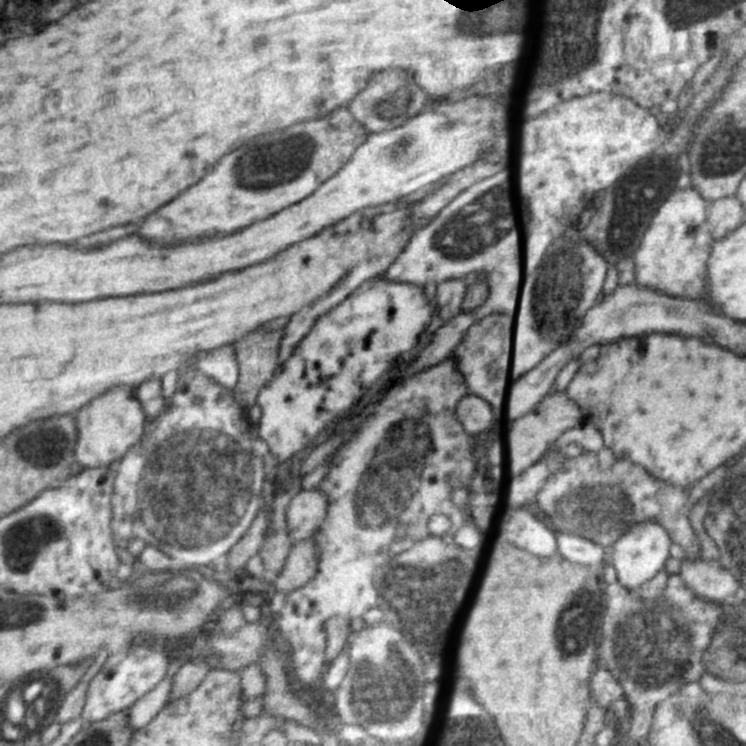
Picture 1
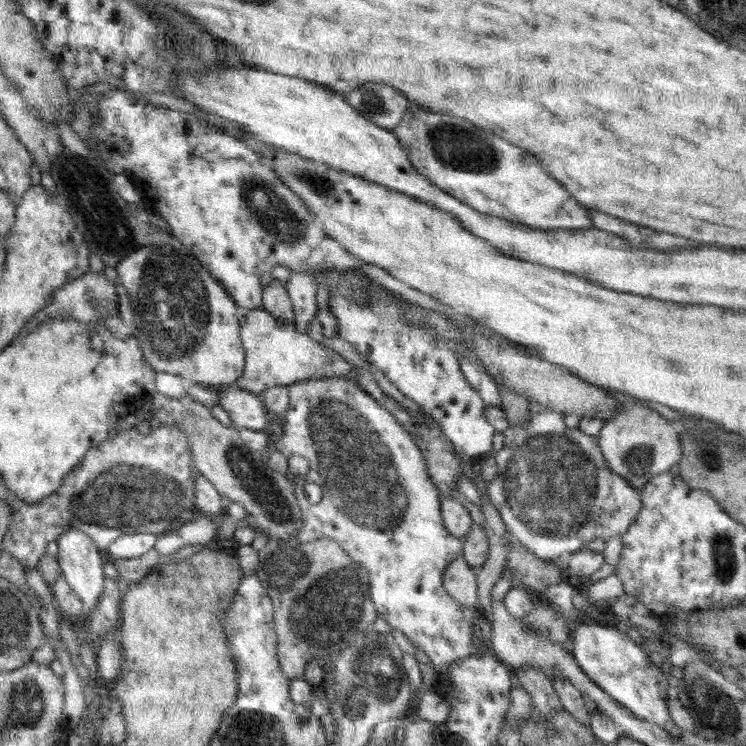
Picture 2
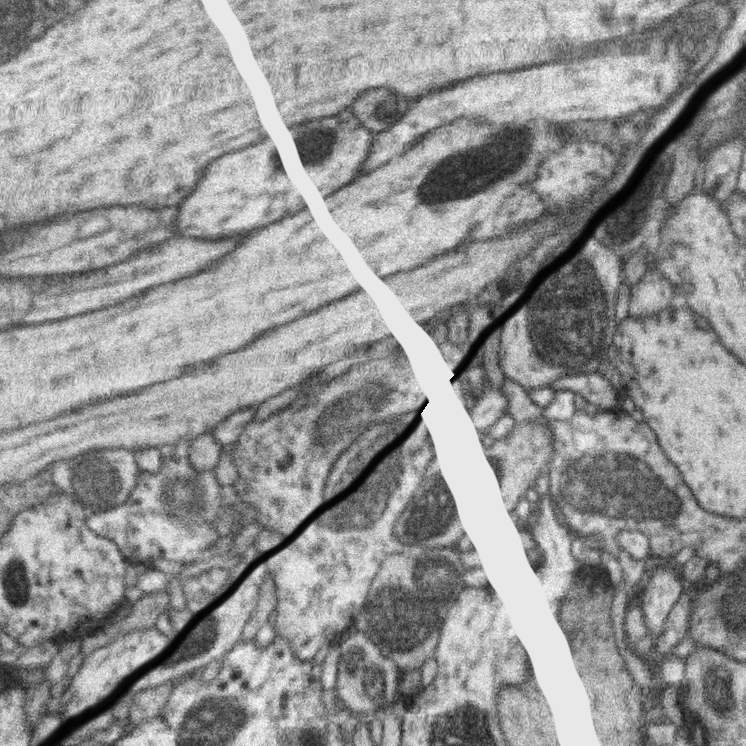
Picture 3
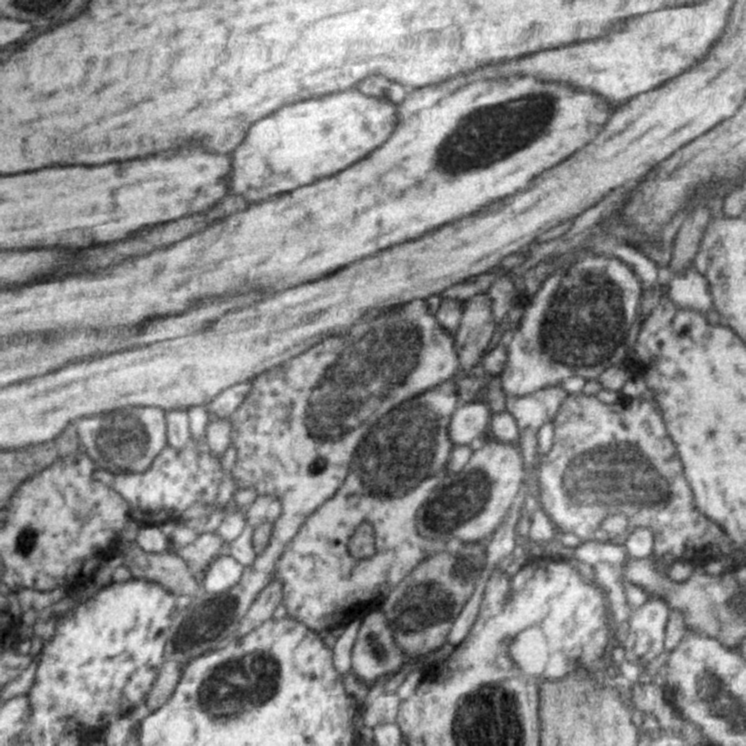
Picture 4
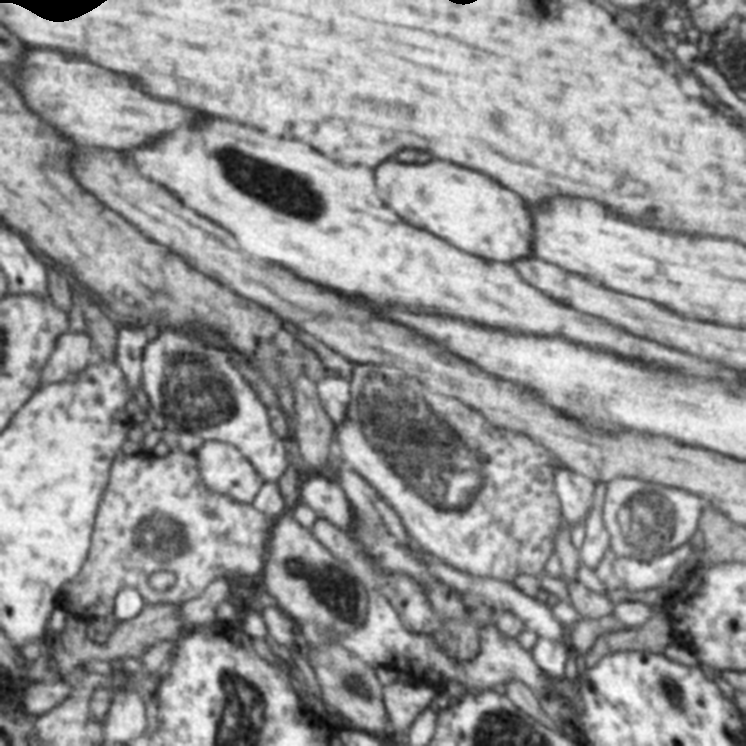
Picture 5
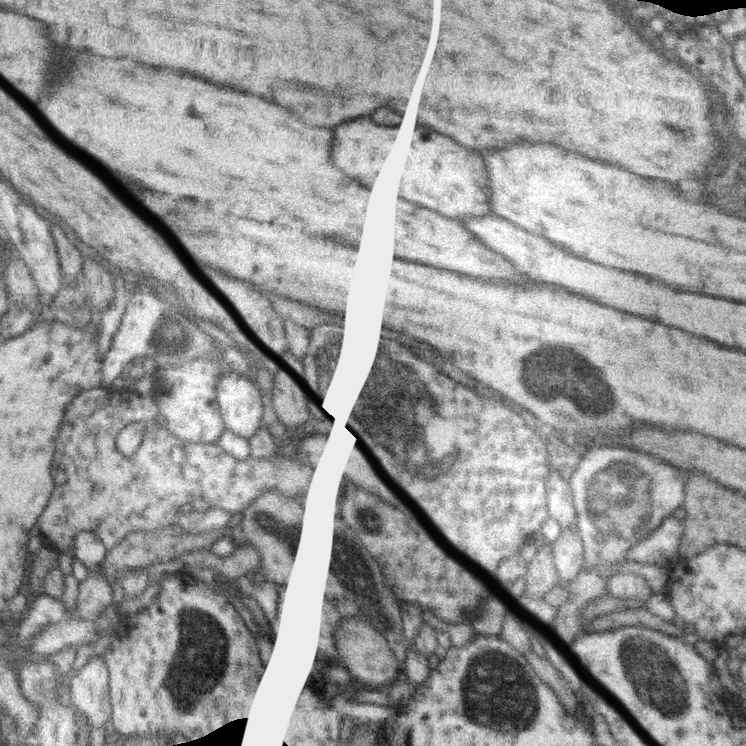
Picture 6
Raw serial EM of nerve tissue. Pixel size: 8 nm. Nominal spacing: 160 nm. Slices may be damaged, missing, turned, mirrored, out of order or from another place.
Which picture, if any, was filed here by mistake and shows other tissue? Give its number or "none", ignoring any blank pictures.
none

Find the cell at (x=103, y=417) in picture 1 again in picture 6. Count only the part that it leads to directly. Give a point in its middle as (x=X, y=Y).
(x=621, y=496)

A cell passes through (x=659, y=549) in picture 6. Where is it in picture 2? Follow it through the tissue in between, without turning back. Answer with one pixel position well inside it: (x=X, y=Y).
(x=554, y=490)

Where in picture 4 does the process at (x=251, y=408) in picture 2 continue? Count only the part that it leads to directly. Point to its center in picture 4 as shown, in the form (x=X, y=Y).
(x=468, y=421)

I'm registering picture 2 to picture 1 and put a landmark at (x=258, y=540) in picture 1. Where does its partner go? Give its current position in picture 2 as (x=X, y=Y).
(x=485, y=533)

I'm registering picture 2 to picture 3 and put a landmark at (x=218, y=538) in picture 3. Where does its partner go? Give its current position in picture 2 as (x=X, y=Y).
(x=522, y=524)

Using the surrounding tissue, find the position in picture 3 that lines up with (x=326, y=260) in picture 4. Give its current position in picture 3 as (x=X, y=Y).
(x=310, y=296)

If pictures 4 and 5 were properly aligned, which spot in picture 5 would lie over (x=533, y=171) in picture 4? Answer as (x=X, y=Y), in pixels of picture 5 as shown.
(x=252, y=234)

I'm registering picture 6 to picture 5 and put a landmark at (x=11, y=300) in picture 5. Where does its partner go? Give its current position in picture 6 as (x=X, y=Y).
(x=0, y=232)

